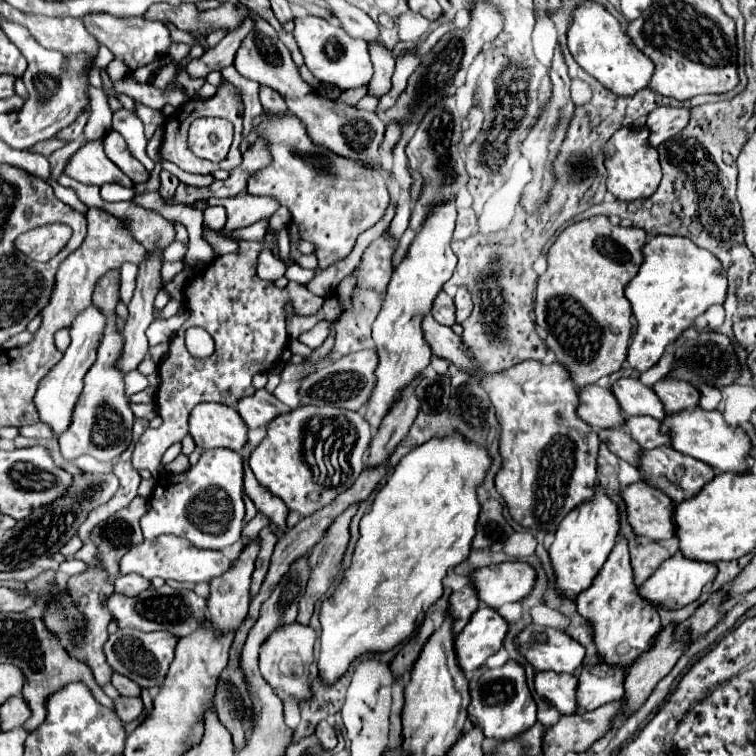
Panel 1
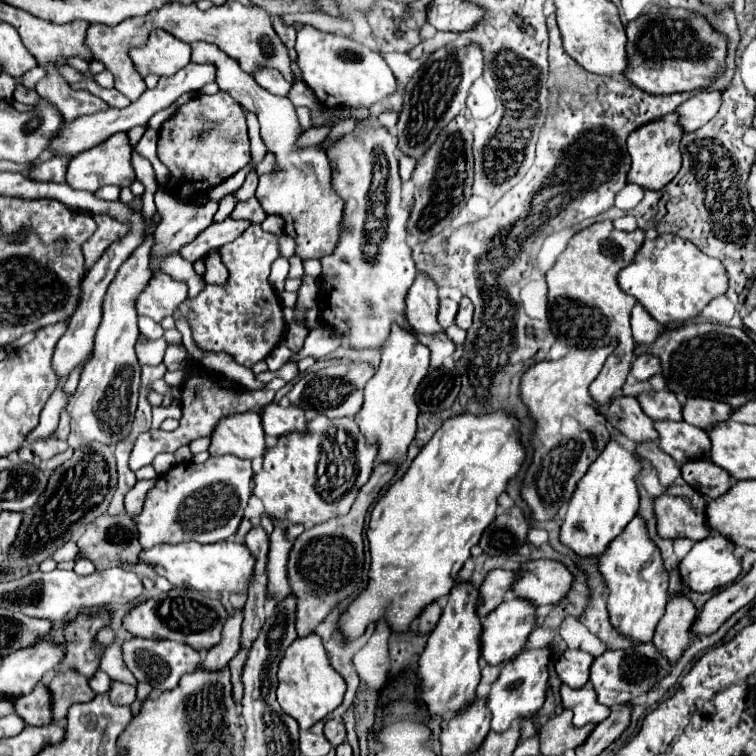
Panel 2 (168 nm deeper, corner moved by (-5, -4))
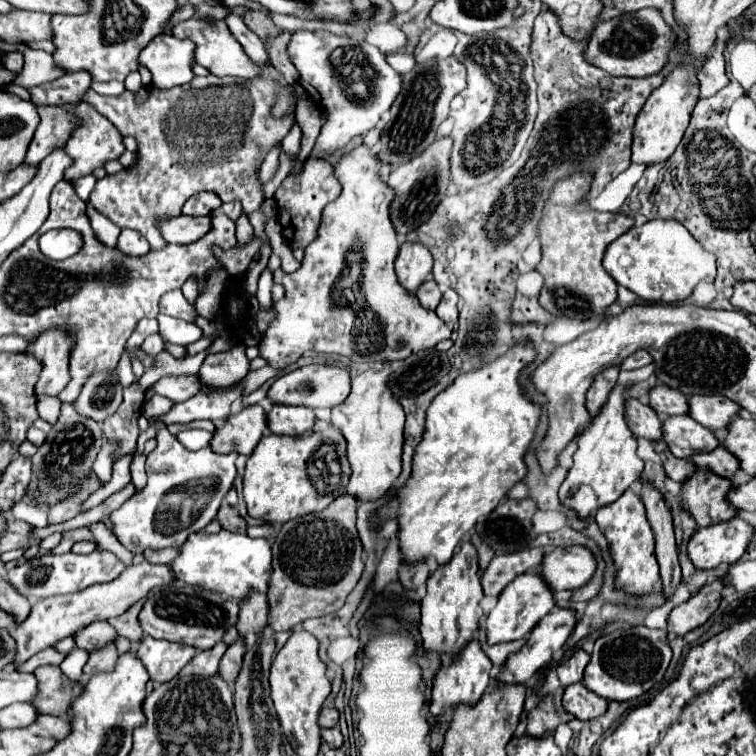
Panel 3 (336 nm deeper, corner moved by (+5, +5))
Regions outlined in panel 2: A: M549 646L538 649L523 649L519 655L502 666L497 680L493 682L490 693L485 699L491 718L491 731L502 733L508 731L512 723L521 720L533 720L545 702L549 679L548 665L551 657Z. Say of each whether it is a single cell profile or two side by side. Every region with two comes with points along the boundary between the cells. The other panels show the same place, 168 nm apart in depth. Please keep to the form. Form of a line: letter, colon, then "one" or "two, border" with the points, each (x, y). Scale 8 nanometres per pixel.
A: one

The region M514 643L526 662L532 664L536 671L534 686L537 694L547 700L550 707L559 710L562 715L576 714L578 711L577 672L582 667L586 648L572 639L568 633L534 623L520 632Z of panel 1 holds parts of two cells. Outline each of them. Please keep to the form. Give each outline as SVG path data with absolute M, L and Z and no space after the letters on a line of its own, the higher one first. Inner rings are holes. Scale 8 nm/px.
M534 623L520 632L514 643L535 671L577 674L586 656L586 648L568 633Z
M536 671L534 679L537 694L547 700L550 707L559 710L562 715L577 713L577 674L556 674L552 671Z

